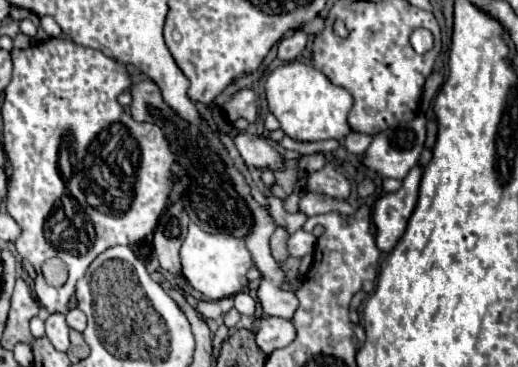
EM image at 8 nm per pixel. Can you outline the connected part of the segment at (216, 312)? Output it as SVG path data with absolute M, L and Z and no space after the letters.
M229 297L229 299L219 299L219 301L201 301L197 309L205 319L217 319L219 315L227 313L231 307L233 307L233 299Z

